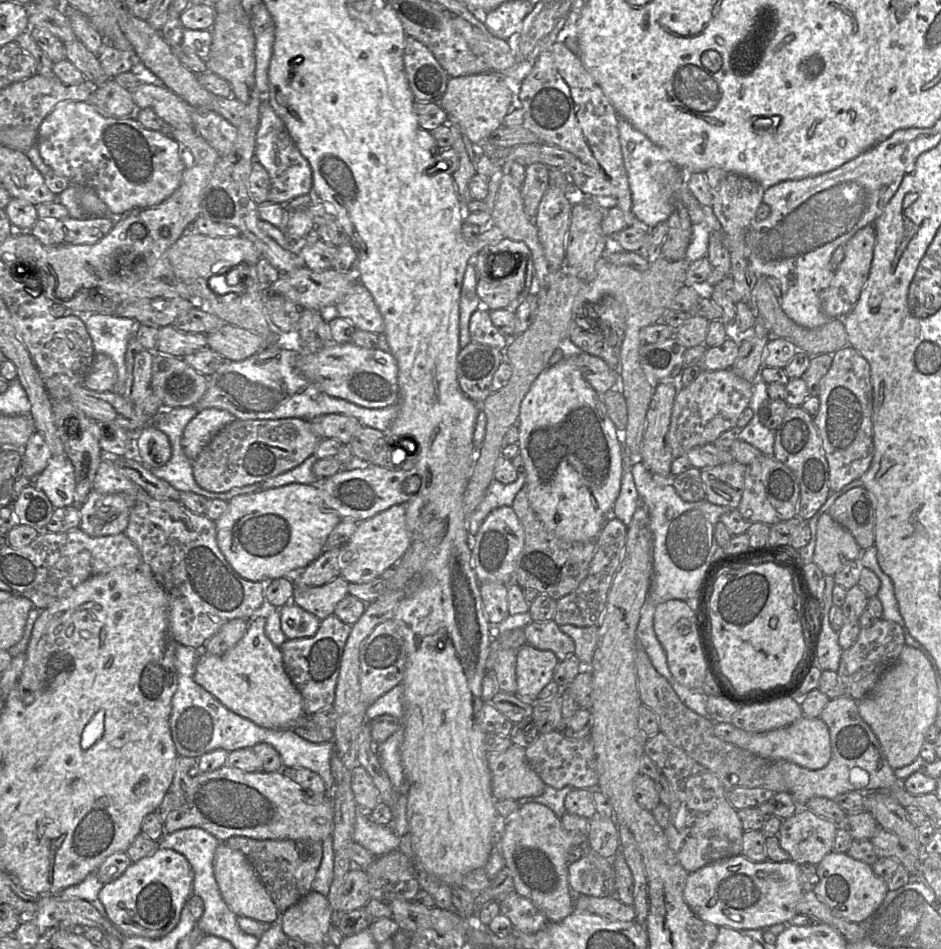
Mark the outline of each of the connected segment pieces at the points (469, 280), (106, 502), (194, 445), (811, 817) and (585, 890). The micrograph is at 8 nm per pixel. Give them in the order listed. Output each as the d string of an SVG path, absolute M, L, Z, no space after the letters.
M474 256L474 261L471 263L468 263L464 277L463 277L463 282L462 282L462 287L461 287L461 294L460 294L460 304L459 304L459 346L460 348L466 347L470 342L472 342L470 332L469 332L469 323L470 323L470 318L472 314L479 309L482 306L482 302L477 294L477 282L479 279L479 275L476 270L475 266L475 258Z
M93 489L79 506L79 528L92 537L123 533L132 506L133 499L126 494L102 494Z
M199 410L183 431L181 446L187 458L194 461L211 439L235 419L235 416L226 410Z
M799 808L793 816L782 819L778 838L790 860L799 865L818 865L832 852L837 829L834 822L807 808Z
M582 856L568 865L568 882L574 894L594 897L604 895L604 875L587 857Z

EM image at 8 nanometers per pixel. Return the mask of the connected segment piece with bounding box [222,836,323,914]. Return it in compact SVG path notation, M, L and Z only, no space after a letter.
M233 836L222 842L229 848L240 851L249 860L280 914L283 914L311 891L312 882L323 855L323 841L311 839L255 840L243 836Z

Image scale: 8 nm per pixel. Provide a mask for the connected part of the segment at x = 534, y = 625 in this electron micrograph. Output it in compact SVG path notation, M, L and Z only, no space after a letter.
M553 619L549 622L531 621L524 628L524 633L528 644L539 650L554 652L559 661L565 661L574 654L573 639L562 632Z

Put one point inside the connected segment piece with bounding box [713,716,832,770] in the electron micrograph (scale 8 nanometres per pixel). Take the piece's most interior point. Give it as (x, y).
(806, 742)

